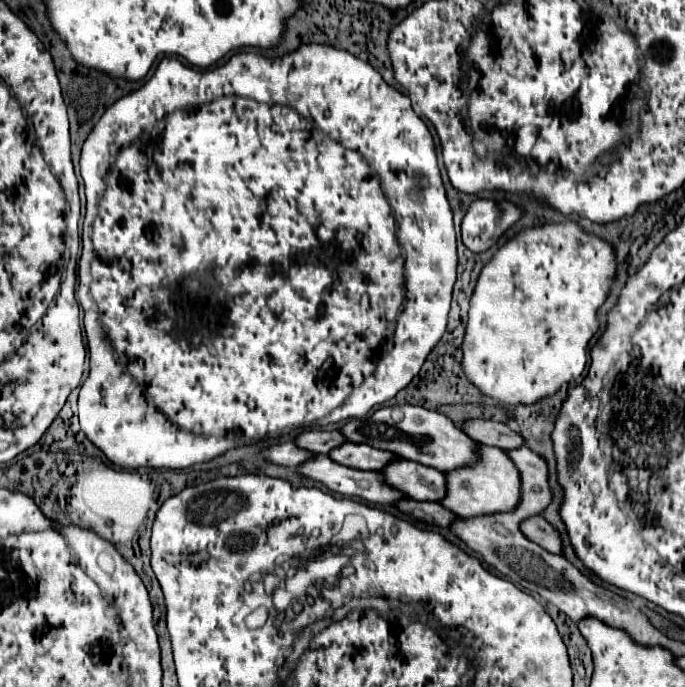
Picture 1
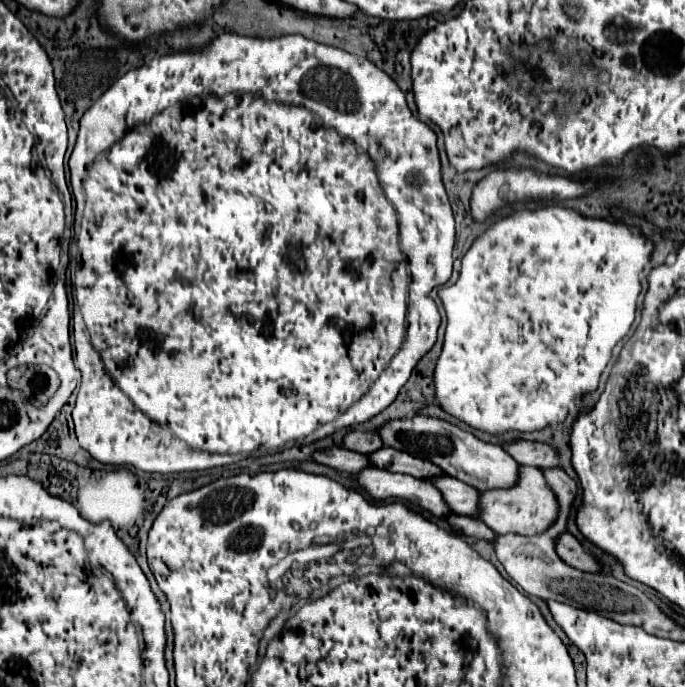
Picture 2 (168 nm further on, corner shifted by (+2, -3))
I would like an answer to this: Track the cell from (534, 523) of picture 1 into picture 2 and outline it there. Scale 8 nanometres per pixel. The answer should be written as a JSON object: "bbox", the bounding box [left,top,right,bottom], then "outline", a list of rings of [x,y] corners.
{"bbox":[557,532,607,574],"outline":[[[565,532],[559,540],[557,540],[557,554],[573,568],[579,568],[583,572],[599,572],[599,574],[605,574],[607,570],[601,566],[601,562],[593,556],[593,554],[587,554],[585,548],[579,544],[579,540]]]}

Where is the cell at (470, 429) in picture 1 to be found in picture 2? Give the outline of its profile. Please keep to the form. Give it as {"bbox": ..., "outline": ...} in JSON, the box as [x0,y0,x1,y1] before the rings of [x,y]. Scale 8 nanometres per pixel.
{"bbox":[503,440,559,468],"outline":[[[517,440],[513,444],[503,446],[521,466],[535,466],[535,468],[555,468],[559,466],[559,454],[553,446],[543,442],[525,442]]]}

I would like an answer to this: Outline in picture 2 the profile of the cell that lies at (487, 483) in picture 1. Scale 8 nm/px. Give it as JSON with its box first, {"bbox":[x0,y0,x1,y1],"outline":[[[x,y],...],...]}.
{"bbox":[481,466,559,536],"outline":[[[521,466],[521,484],[509,490],[493,490],[481,492],[481,520],[493,528],[497,534],[519,534],[519,536],[535,536],[551,528],[559,516],[559,502],[547,484],[543,472],[539,468],[523,468]]]}

